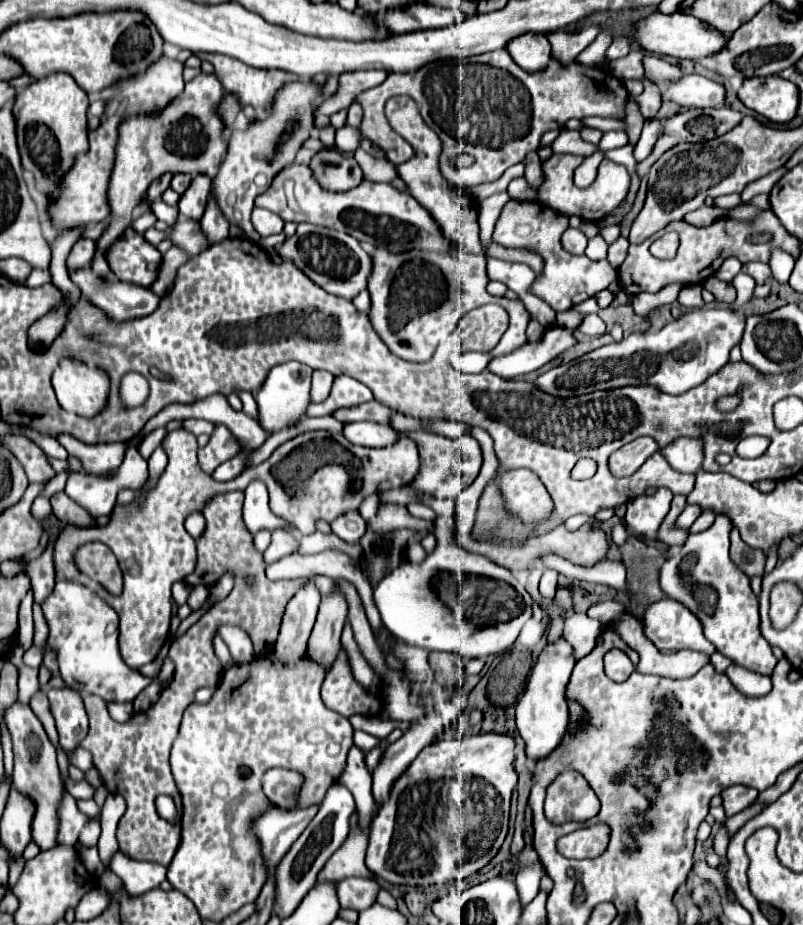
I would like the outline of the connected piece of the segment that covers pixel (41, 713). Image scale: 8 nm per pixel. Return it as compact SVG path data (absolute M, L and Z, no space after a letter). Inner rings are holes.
M38 689L36 695L30 699L30 709L34 711L34 715L40 719L40 723L44 725L50 741L54 743L54 747L58 747L58 733L56 733L56 723L54 723L54 717L52 717L52 711L50 711L50 703L48 703L48 697L46 697L46 691Z

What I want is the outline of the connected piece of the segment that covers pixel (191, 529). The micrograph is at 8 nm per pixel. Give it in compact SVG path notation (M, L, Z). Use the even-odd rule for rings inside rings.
M192 513L192 515L188 515L186 517L186 531L196 539L196 535L200 537L200 533L204 531L204 517L202 515L196 515L196 513Z

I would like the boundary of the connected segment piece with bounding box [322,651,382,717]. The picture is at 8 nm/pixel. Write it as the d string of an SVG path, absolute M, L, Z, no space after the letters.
M340 651L332 671L326 675L322 683L322 701L328 709L344 717L352 717L356 713L378 715L382 709L380 697L362 689L354 681L350 665L348 665L348 657L344 651Z

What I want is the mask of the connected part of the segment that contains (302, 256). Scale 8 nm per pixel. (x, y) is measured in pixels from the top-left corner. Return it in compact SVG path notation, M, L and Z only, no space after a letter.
M300 223L296 233L282 243L278 253L282 259L288 259L300 267L300 271L304 271L304 275L308 275L308 279L312 279L318 287L344 299L354 299L360 291L364 291L366 279L372 271L370 255L354 237L310 223Z

